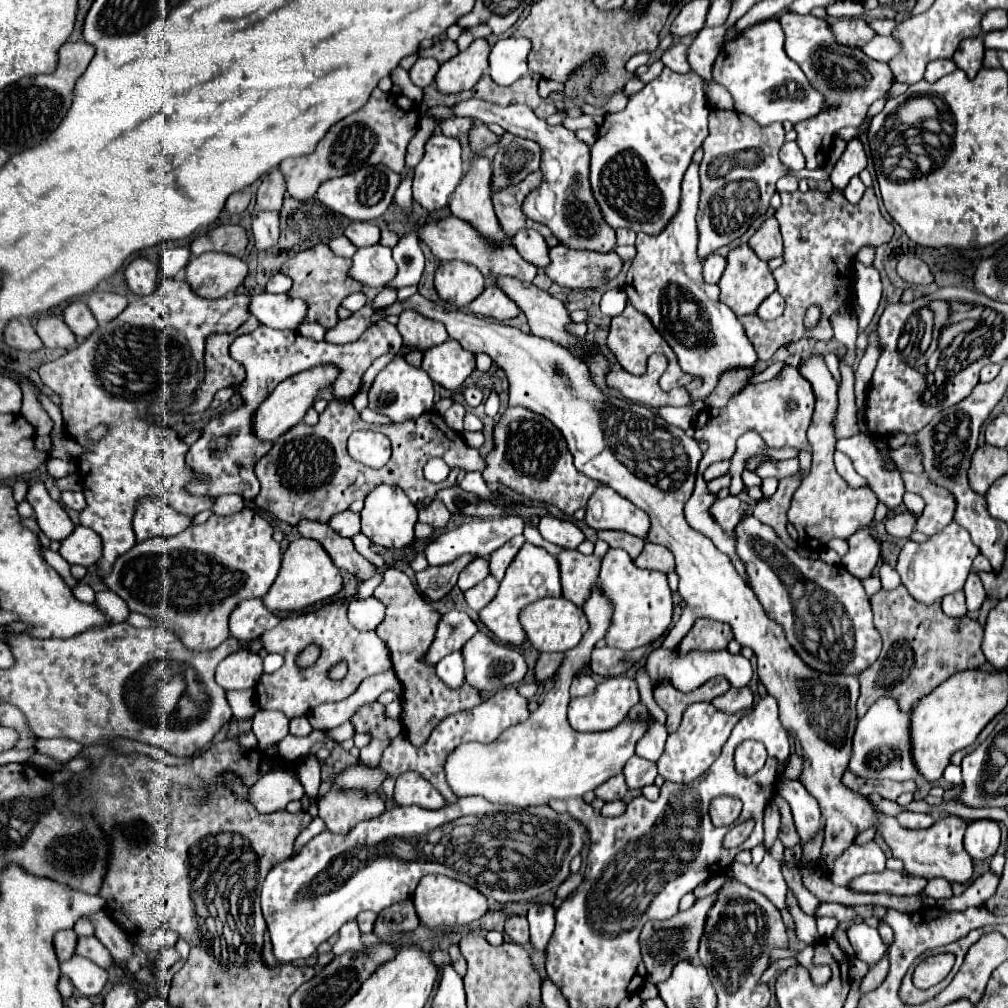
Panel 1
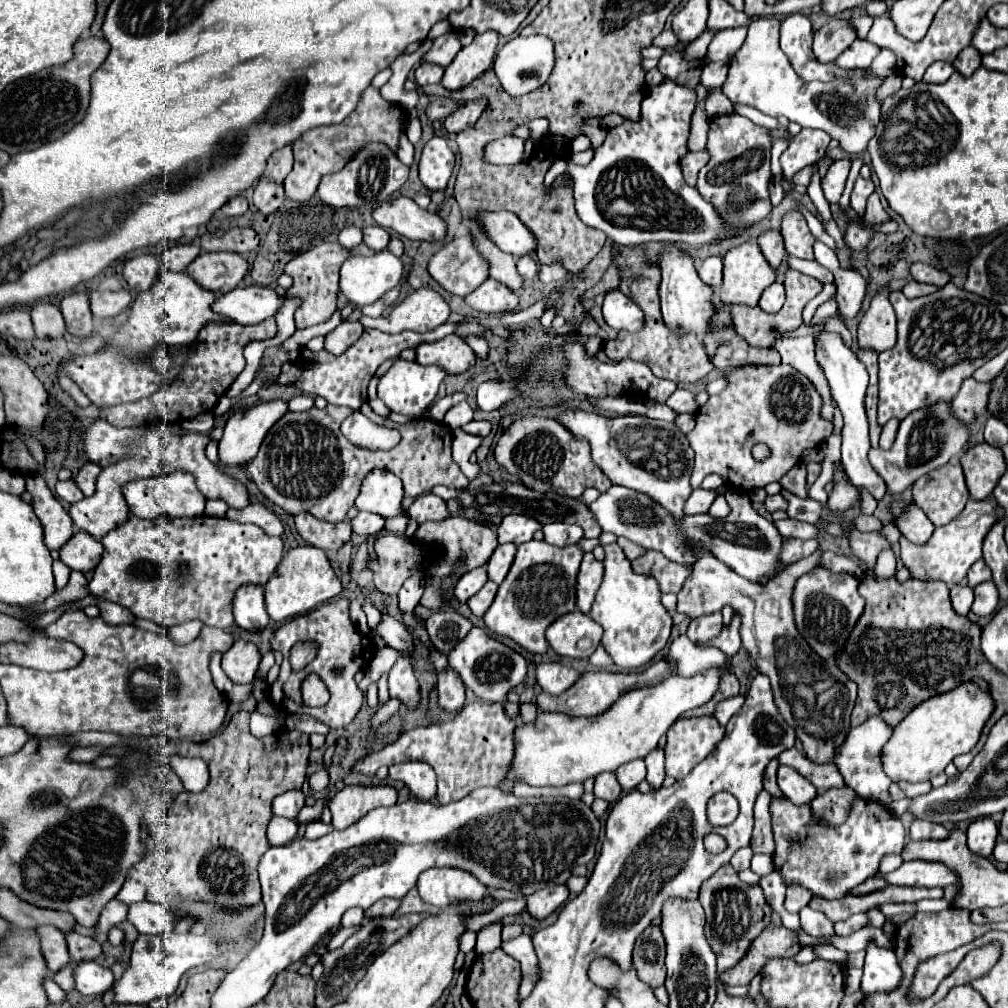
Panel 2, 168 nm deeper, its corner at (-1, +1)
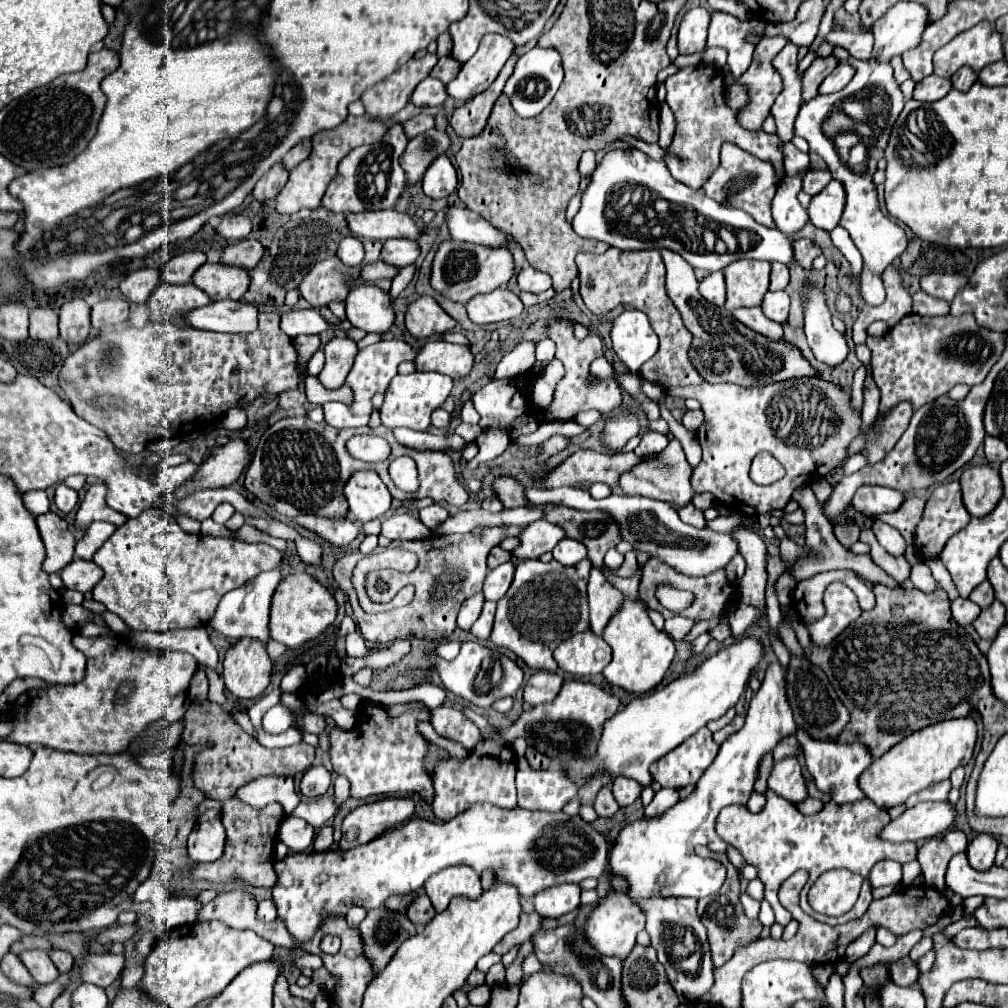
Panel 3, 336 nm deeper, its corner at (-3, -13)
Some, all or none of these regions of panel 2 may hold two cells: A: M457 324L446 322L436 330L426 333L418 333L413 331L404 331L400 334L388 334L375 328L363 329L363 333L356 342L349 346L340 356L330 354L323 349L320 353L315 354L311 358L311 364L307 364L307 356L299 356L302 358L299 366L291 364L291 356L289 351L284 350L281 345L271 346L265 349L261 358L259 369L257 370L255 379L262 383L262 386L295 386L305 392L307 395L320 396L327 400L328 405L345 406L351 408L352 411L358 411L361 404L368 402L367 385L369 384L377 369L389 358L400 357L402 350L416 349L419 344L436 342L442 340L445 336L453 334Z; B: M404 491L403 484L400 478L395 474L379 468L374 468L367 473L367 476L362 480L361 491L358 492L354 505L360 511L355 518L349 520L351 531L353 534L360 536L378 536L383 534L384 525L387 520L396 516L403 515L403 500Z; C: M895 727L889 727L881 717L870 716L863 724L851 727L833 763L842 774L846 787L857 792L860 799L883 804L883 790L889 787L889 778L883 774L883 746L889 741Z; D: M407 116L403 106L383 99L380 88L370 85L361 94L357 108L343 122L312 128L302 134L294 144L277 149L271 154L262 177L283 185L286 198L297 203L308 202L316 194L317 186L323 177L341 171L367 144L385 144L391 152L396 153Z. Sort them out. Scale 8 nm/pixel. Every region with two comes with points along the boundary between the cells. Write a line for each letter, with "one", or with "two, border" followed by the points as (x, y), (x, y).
A: one
B: two, border (360, 511), (371, 511), (385, 521)
C: one
D: two, border (292, 145), (293, 162), (290, 171), (282, 182), (283, 184)

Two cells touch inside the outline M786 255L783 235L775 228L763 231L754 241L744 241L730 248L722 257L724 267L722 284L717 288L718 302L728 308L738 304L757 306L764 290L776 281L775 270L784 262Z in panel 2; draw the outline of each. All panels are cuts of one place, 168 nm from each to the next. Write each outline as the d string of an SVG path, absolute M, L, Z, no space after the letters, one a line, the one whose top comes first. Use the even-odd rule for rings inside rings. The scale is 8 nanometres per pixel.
M767 229L755 241L771 268L777 269L784 262L787 253L780 230Z
M744 241L735 248L730 248L722 257L723 278L722 284L717 288L717 300L724 306L730 308L734 305L757 306L764 290L773 284L776 280L775 270L759 249L759 245L754 241Z

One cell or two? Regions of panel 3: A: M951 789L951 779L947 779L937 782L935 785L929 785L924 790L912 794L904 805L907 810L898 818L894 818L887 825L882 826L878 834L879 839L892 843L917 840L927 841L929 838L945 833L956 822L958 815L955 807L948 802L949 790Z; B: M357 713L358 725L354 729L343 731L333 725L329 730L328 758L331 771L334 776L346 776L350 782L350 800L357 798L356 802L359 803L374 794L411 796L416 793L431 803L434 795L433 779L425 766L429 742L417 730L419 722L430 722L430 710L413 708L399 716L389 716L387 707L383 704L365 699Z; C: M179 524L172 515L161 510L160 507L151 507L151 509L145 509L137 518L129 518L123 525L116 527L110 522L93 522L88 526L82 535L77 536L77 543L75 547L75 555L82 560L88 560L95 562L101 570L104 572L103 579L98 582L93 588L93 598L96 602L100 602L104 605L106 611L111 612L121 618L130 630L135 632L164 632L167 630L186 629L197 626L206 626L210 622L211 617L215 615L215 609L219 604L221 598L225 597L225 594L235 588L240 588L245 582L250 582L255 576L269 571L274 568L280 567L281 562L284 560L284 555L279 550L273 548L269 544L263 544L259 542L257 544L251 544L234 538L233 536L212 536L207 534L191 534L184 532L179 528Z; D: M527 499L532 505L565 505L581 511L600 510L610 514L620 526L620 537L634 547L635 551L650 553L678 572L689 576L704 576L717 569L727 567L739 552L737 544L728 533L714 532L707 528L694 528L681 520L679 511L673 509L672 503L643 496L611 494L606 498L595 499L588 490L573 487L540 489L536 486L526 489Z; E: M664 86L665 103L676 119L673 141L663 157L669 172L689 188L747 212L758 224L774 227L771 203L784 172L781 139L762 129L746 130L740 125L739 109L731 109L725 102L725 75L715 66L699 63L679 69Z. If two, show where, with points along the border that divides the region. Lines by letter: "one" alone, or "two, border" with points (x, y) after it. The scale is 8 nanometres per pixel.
A: two, border (947, 802), (919, 801), (906, 808)
B: one
C: two, border (116, 527), (96, 550), (91, 558), (92, 560)
D: one
E: two, border (781, 173), (768, 160), (726, 142), (720, 148), (718, 166), (702, 184), (701, 190)

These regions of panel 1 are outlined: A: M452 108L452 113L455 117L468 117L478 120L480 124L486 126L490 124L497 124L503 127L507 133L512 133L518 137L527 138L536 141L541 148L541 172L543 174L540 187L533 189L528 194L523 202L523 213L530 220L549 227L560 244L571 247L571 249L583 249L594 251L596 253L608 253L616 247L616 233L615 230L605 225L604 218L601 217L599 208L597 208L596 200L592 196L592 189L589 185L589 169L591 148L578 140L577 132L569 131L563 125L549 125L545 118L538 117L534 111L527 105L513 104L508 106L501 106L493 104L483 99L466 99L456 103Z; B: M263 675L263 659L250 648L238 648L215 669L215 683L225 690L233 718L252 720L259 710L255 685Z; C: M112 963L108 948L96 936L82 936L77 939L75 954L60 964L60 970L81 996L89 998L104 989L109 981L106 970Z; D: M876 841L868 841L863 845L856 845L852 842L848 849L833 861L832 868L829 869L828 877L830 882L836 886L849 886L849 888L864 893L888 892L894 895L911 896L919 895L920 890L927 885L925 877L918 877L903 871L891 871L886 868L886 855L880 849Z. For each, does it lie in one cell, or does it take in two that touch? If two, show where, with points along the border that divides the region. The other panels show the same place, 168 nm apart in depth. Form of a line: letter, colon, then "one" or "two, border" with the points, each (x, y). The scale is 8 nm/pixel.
A: one
B: two, border (254, 688), (248, 687), (225, 691)
C: two, border (74, 954), (85, 956), (105, 970)
D: two, border (886, 869), (880, 872), (867, 872), (857, 876), (849, 885)

